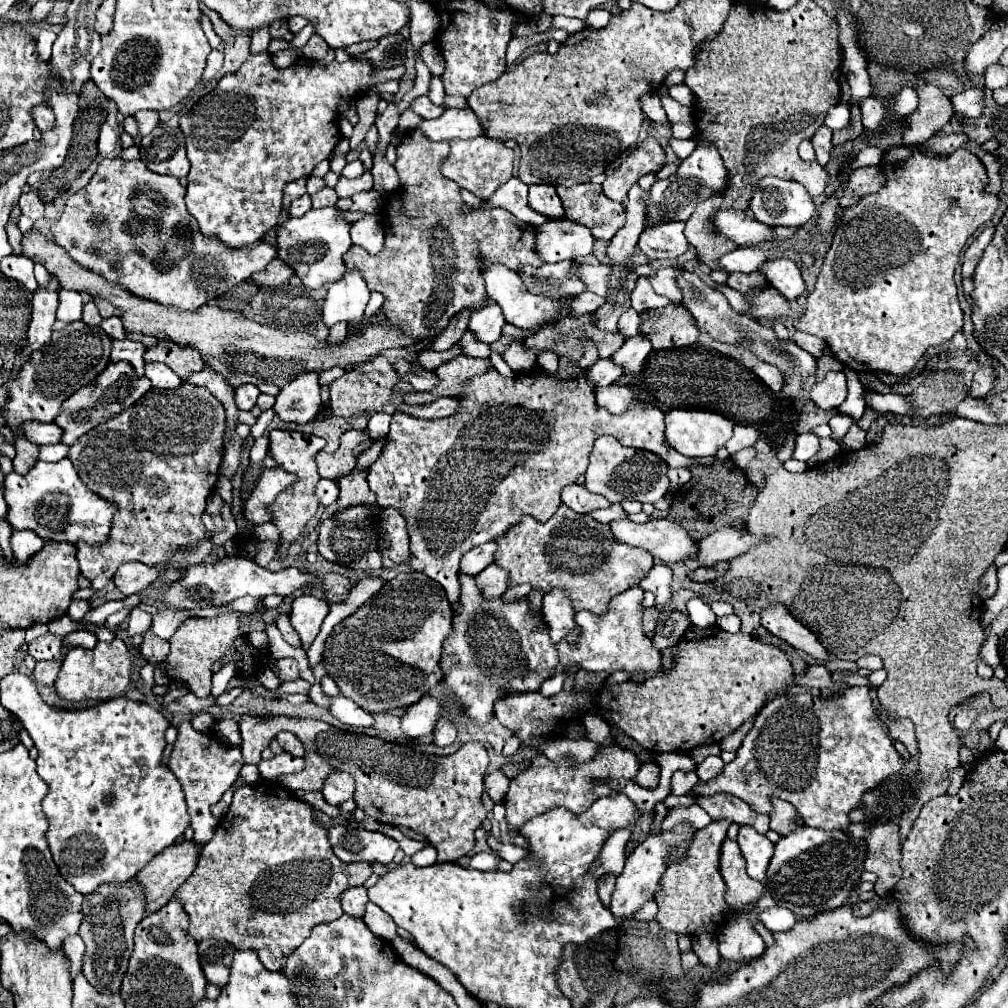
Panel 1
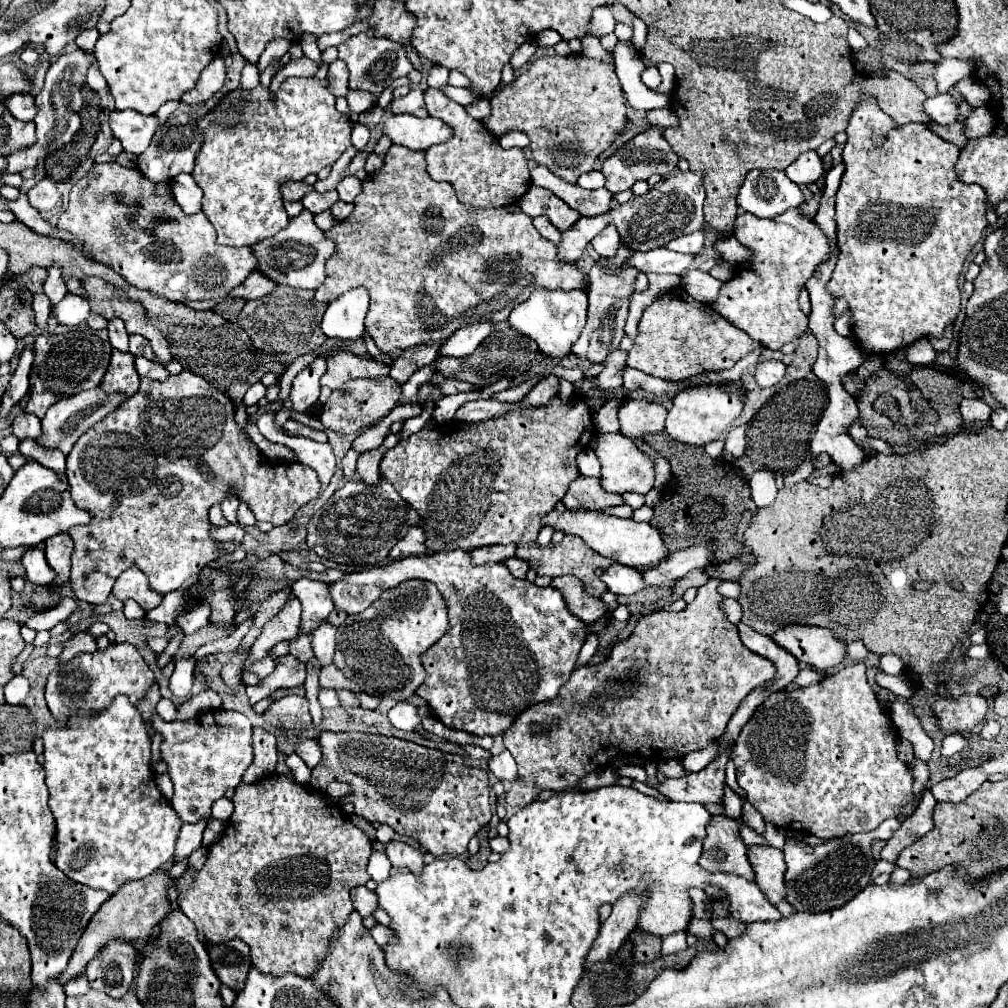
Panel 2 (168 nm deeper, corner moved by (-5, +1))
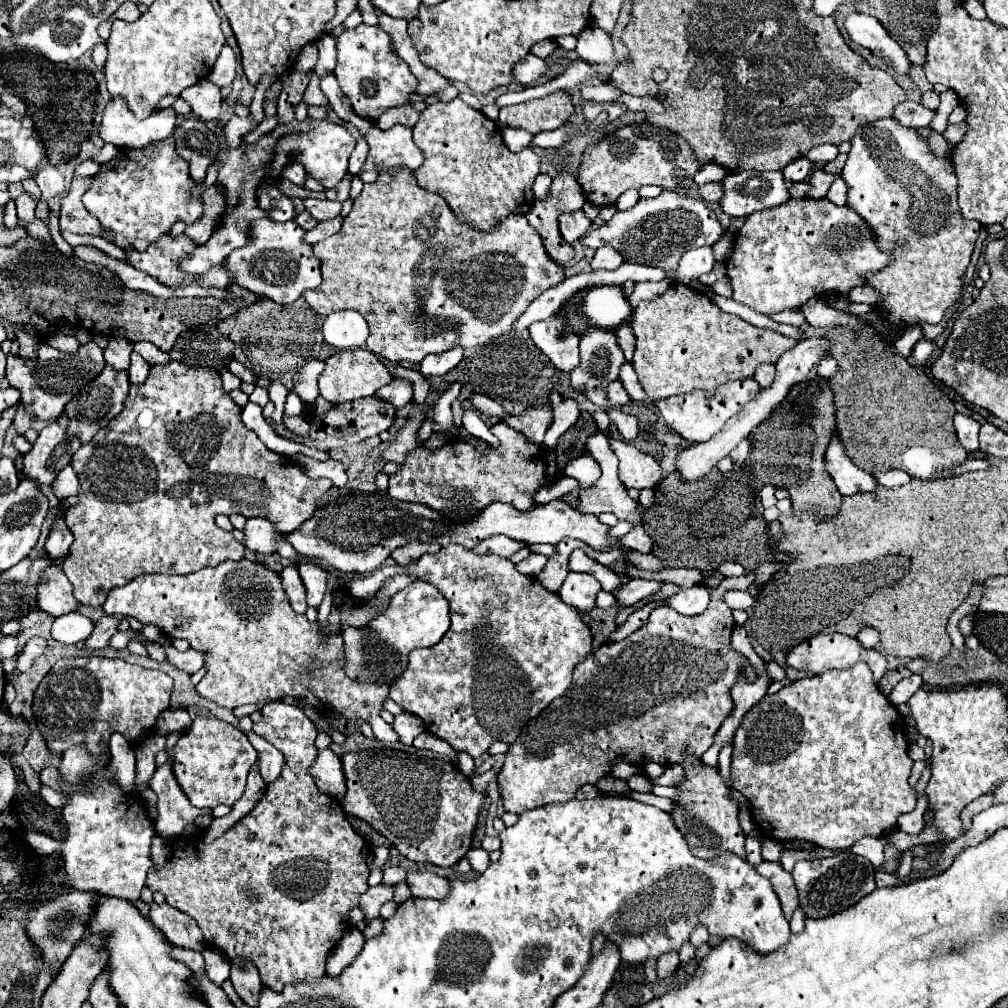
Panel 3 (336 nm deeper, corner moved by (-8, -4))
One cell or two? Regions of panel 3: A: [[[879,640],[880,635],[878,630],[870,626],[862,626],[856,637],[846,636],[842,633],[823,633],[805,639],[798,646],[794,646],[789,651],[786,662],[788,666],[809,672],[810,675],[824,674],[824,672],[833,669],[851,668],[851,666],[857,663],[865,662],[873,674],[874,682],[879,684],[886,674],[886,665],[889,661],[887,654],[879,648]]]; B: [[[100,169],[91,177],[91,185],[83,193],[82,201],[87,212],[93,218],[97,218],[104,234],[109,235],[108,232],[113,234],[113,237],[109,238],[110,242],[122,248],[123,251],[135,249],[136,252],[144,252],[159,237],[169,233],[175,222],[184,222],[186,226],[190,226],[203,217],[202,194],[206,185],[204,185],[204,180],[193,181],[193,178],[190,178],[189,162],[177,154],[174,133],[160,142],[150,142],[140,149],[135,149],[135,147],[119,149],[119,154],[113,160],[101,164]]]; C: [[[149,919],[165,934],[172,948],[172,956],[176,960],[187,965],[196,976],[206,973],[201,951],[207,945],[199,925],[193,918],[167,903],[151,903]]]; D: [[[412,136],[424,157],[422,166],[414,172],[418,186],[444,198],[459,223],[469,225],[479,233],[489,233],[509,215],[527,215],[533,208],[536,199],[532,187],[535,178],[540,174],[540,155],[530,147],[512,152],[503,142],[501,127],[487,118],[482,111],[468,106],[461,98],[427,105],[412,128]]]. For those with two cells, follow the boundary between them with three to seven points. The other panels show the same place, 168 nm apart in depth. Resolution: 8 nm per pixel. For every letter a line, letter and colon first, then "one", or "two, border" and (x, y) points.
A: two, border (856, 637), (865, 647), (878, 648)
B: one
C: two, border (171, 945), (174, 944), (200, 952)
D: one

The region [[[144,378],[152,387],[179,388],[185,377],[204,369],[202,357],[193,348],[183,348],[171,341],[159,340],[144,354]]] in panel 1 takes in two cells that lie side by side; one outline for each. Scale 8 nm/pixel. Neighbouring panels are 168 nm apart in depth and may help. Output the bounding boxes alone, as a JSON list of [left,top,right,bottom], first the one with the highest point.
[[144,340,204,379],[144,363,184,389]]

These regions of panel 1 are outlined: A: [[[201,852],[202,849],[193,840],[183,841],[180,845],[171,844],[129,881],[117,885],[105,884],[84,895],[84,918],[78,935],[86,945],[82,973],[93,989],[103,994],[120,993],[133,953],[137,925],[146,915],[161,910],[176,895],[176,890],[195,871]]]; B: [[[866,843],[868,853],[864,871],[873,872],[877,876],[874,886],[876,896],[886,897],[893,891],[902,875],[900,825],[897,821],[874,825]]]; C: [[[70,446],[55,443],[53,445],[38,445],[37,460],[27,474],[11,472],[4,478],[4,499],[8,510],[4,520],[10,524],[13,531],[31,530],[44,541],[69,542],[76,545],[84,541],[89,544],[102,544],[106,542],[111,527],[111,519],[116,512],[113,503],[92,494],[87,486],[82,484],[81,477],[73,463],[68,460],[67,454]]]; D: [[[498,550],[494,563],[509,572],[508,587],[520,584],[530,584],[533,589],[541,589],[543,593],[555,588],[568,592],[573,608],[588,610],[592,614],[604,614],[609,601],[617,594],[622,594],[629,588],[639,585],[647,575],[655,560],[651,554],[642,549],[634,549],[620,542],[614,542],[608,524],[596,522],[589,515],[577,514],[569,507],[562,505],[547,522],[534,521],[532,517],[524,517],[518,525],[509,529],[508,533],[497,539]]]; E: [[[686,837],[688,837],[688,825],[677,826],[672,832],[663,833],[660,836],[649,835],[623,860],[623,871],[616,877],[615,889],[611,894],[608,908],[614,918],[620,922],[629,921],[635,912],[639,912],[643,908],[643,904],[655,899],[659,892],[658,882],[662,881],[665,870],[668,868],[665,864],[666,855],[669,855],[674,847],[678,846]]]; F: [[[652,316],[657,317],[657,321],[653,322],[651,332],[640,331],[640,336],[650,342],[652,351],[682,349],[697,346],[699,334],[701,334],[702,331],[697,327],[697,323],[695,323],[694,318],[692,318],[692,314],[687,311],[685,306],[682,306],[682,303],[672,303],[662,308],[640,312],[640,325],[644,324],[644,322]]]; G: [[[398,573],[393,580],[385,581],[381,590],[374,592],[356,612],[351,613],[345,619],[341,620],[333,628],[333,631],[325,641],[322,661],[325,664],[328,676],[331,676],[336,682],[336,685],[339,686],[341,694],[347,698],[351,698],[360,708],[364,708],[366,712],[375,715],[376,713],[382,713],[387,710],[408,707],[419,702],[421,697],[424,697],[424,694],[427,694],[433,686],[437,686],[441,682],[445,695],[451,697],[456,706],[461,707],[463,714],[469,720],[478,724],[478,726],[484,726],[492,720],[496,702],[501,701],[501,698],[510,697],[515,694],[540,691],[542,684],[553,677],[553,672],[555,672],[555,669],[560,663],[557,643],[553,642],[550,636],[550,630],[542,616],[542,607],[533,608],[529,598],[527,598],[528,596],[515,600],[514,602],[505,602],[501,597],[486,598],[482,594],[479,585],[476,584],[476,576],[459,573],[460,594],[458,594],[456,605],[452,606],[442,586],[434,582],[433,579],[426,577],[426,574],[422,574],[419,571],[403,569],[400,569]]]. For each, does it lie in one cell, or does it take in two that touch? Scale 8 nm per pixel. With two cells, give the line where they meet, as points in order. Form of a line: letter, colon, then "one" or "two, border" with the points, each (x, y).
A: two, border (135, 878), (136, 884), (144, 896), (143, 909), (146, 914)
B: one
C: two, border (65, 457), (56, 462), (38, 461)
D: one
E: one
F: one
G: two, border (453, 606), (450, 630), (443, 639), (437, 660), (441, 681)

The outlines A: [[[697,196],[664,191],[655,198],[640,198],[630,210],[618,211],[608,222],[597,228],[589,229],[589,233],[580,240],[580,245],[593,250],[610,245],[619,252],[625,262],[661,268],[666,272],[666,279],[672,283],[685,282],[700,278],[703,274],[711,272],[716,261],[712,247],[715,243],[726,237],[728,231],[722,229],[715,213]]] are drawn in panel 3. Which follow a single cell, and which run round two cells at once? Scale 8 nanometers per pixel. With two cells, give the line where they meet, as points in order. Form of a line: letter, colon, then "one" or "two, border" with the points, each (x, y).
A: two, border (711, 247), (704, 245), (688, 249), (679, 259), (677, 266), (677, 276), (679, 279)

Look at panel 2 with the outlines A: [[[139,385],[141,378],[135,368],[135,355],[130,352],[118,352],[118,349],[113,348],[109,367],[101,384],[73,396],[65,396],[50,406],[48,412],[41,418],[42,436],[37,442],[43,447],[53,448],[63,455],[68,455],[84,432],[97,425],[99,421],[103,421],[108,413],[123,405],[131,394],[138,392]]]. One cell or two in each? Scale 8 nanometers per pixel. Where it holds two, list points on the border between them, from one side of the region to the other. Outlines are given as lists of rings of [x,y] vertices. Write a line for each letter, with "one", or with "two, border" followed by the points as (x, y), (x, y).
A: two, border (101, 384), (111, 394), (115, 391), (120, 391), (128, 396)

